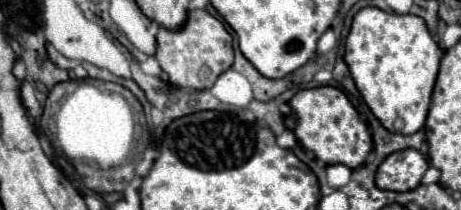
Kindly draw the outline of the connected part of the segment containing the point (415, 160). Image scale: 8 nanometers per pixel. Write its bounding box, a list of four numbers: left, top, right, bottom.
[376,149,430,191]

